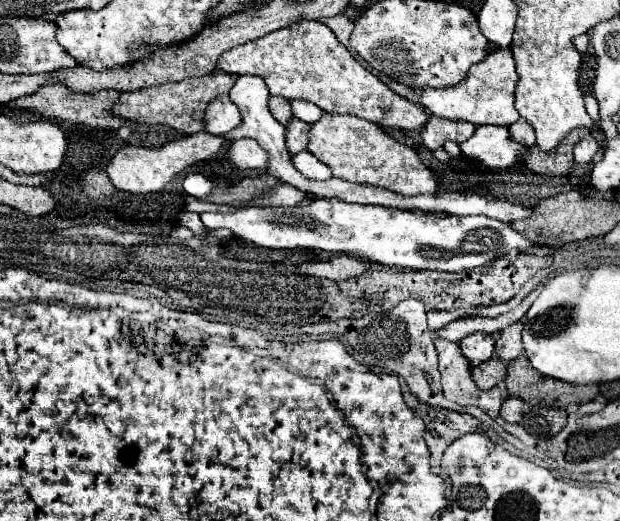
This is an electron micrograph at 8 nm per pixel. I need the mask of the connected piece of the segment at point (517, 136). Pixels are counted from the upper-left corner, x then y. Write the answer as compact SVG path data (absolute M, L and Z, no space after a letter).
M520 118L518 122L514 122L514 124L510 124L508 126L510 128L510 136L512 136L512 140L516 140L518 144L522 144L522 146L532 146L534 144L534 128L524 120L524 118Z

